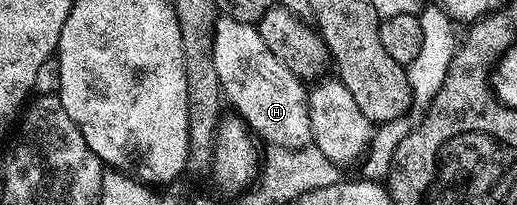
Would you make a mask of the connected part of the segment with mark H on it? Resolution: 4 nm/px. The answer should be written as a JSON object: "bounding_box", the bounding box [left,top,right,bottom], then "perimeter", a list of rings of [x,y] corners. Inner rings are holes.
{"bounding_box":[213,16,311,148],"perimeter":[[[221,16],[215,21],[215,36],[213,40],[213,65],[217,68],[217,80],[219,81],[218,89],[221,91],[222,97],[227,98],[235,105],[234,110],[246,123],[248,127],[260,139],[261,137],[267,141],[267,144],[271,146],[286,146],[288,148],[298,148],[300,146],[306,146],[311,142],[311,116],[310,110],[307,107],[307,95],[309,93],[308,87],[295,75],[295,73],[289,68],[285,68],[285,64],[281,60],[277,60],[277,56],[273,56],[273,52],[269,52],[269,44],[265,44],[265,40],[261,40],[258,29],[250,22],[239,22],[236,18],[230,16]]]}

